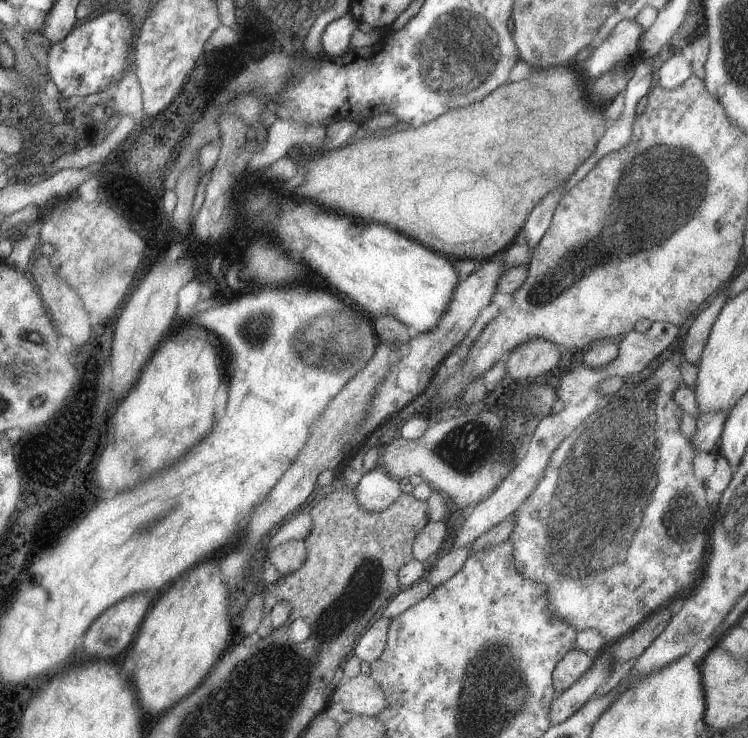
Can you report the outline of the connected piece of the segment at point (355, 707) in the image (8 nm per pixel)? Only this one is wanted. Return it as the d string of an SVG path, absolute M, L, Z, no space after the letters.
M364 674L342 680L333 690L332 701L342 704L350 715L376 717L387 704L385 693L371 677Z

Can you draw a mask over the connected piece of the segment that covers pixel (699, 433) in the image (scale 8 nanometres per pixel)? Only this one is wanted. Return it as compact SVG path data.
M717 409L702 413L696 418L697 430L691 440L695 446L697 456L703 452L715 453L714 447L718 444L718 440L721 439L729 412L730 410Z

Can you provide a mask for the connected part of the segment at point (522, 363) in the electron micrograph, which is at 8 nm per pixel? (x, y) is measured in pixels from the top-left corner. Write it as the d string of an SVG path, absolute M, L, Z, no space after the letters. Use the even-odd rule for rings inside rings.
M535 339L524 345L519 344L514 351L508 353L505 370L514 381L532 382L536 376L542 376L548 370L552 370L558 364L558 360L558 347L548 340Z

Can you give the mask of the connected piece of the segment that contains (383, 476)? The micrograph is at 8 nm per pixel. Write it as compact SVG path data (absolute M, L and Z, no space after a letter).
M378 467L365 474L354 492L358 505L367 512L381 512L403 494L402 485Z

